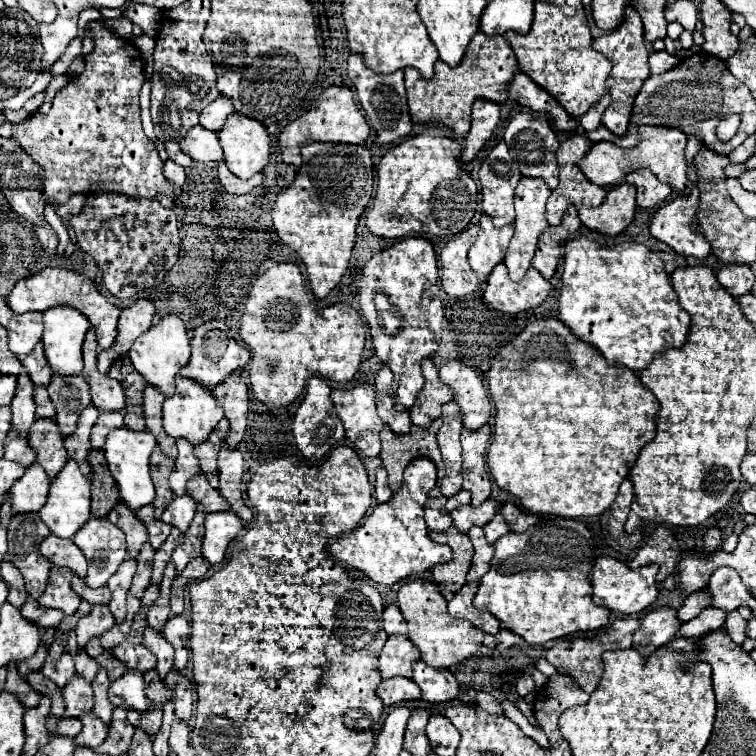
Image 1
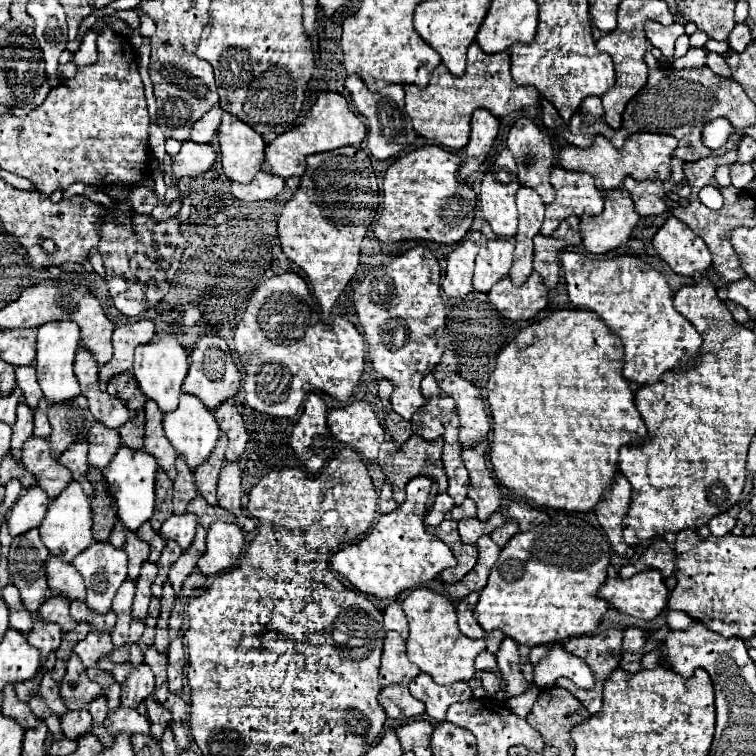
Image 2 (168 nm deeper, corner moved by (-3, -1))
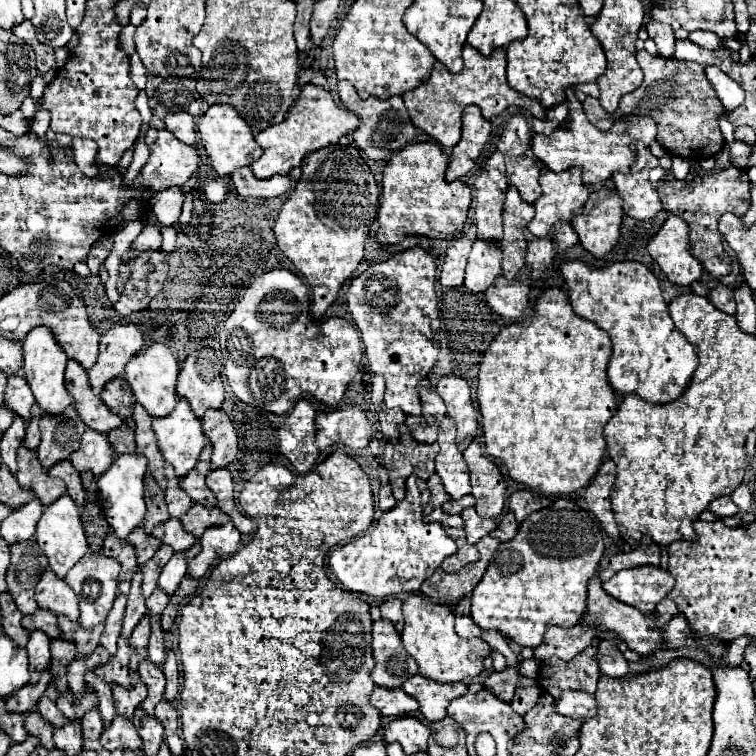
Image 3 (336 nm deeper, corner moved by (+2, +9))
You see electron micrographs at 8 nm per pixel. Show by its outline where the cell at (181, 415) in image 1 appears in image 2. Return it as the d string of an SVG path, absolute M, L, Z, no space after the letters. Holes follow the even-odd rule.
M181 394L179 408L173 412L167 412L163 416L163 430L165 430L167 440L175 448L177 456L183 456L191 470L195 470L199 464L203 464L209 458L209 454L213 452L213 448L221 436L221 430L219 430L219 424L215 422L213 412L209 412L205 408L205 404L191 394Z

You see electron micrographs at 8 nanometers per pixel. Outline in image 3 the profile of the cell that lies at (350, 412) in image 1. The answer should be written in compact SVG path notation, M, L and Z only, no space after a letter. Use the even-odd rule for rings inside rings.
M344 406L316 416L316 444L320 450L332 446L364 448L372 436L372 424L360 406Z

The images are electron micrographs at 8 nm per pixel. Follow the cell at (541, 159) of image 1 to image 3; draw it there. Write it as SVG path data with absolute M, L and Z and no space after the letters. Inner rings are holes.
M514 114L500 136L498 150L506 158L508 184L518 188L522 200L534 204L540 198L542 190L538 184L540 166L536 158L530 156L530 146L532 130L522 114Z

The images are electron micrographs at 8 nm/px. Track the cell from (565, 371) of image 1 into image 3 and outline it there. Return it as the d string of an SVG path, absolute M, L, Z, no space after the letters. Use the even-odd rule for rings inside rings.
M562 288L546 290L538 298L532 318L502 328L494 342L490 342L480 362L476 388L482 412L484 450L508 468L512 480L530 486L540 496L572 494L592 482L606 450L604 426L618 410L618 394L606 376L610 354L610 334L594 322L580 318Z

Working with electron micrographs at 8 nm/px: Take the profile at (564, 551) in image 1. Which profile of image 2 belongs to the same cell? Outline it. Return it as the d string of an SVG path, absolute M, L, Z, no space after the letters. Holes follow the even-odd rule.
M557 512L555 522L515 534L501 550L473 610L475 620L485 632L501 630L529 648L595 632L607 612L607 602L597 598L597 592L607 580L609 552L599 528L577 514Z

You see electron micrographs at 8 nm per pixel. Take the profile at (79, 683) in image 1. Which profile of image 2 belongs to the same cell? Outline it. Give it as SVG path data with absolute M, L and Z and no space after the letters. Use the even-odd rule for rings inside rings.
M87 710L81 712L67 712L61 718L61 730L65 734L65 738L71 740L79 740L83 734L91 732L91 716Z

